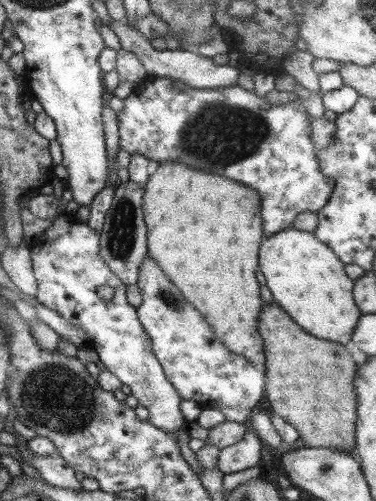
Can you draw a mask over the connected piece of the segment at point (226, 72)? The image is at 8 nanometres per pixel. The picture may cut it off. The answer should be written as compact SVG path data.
M122 20L111 21L106 26L118 37L121 49L131 52L140 61L148 75L156 78L171 78L198 90L220 89L220 87L236 85L236 79L240 73L239 69L227 64L213 64L210 57L199 55L198 52L191 53L176 49L154 50L146 38L143 38L141 34L138 34Z

